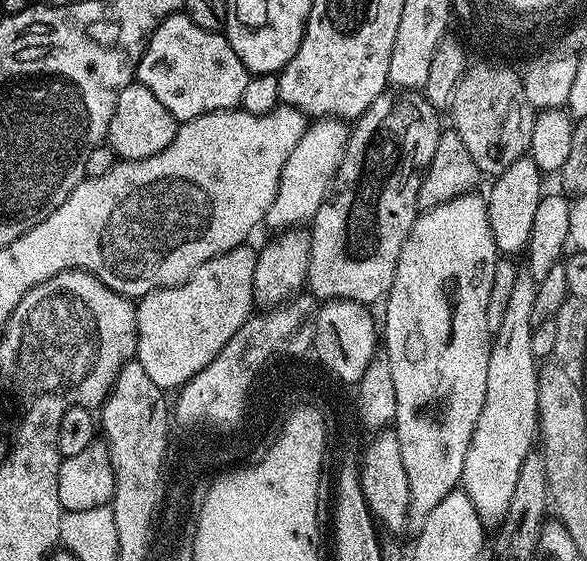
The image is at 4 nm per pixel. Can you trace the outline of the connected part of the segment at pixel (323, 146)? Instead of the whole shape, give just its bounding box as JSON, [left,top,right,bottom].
[263,119,349,231]

